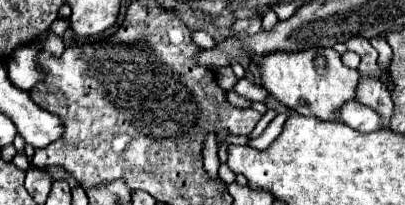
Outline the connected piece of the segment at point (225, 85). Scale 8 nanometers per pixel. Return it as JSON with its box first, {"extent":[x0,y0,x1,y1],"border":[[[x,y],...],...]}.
{"extent":[215,67,237,91],"border":[[[225,67],[225,69],[219,69],[219,71],[215,73],[215,79],[217,79],[217,85],[219,85],[223,91],[229,91],[229,89],[233,89],[233,85],[237,83],[237,77],[233,75],[233,71],[231,71],[229,67]]]}

